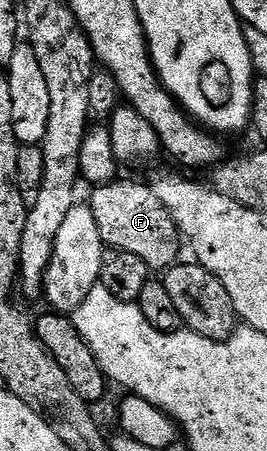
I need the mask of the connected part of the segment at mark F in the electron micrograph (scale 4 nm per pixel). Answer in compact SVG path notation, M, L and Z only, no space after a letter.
M116 179L108 185L97 185L90 190L89 204L93 217L97 219L104 246L108 250L137 255L151 271L166 271L180 260L181 234L177 223L173 223L173 215L169 215L165 203L157 199L150 184L142 185L139 181L123 180Z

